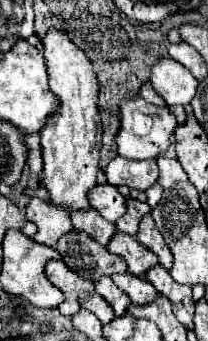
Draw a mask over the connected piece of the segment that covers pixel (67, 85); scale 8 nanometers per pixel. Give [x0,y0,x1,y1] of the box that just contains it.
[40,29,102,209]

